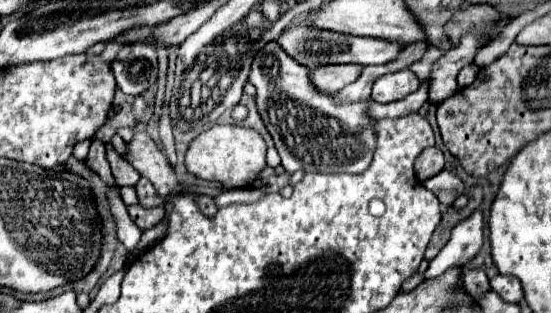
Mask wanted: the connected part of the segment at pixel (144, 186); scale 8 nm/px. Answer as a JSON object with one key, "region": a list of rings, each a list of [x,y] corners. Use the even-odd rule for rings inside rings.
{"region":[[[140,177],[140,181],[138,181],[138,199],[140,199],[140,205],[146,207],[146,197],[154,199],[154,195],[156,195],[156,191],[154,191],[152,183],[146,177]]]}

